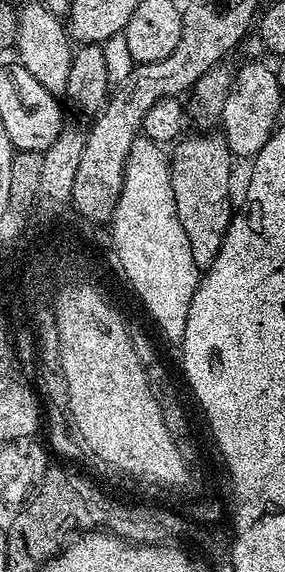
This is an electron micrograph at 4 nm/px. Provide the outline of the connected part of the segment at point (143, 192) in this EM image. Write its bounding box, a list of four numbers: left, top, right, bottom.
[115,136,202,336]

